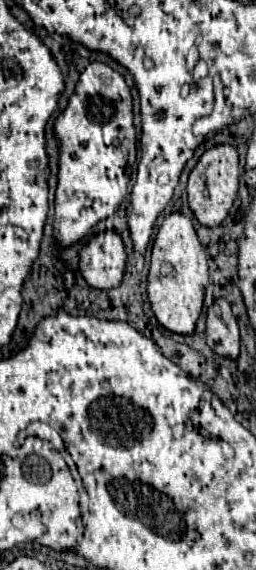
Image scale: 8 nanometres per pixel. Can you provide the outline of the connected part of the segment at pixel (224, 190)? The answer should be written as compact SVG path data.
M218 144L218 146L208 148L200 156L198 164L190 172L186 190L188 190L190 210L194 212L196 220L202 226L210 226L212 228L212 226L218 226L226 218L228 210L232 208L232 204L236 200L238 180L240 180L240 164L238 164L238 150L236 150L236 146Z

